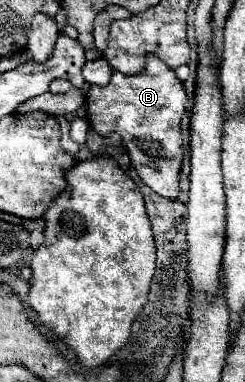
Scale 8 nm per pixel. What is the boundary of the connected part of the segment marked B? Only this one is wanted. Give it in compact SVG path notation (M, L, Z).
M147 55L145 59L145 69L139 75L123 75L113 71L109 85L99 87L99 85L91 85L89 93L87 93L87 109L85 109L85 117L89 121L89 125L103 137L111 135L111 133L119 133L125 139L131 163L135 167L135 171L139 173L141 181L151 187L155 193L175 199L179 195L179 173L181 173L181 161L183 161L183 139L181 139L181 117L185 113L187 107L187 93L183 87L183 81L177 79L175 71L169 69L167 65L163 65L163 61L159 61L155 55Z

